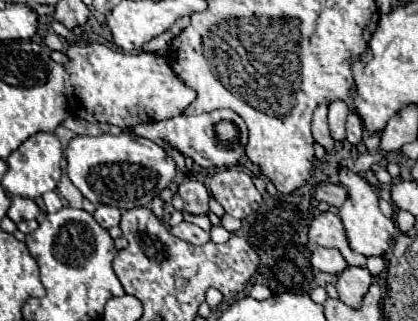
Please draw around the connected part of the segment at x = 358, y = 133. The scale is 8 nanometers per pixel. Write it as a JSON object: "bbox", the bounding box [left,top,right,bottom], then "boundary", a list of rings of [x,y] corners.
{"bbox":[346,114,362,144],"boundary":[[[350,114],[346,122],[346,140],[350,144],[358,144],[362,140],[362,120],[358,114]]]}

